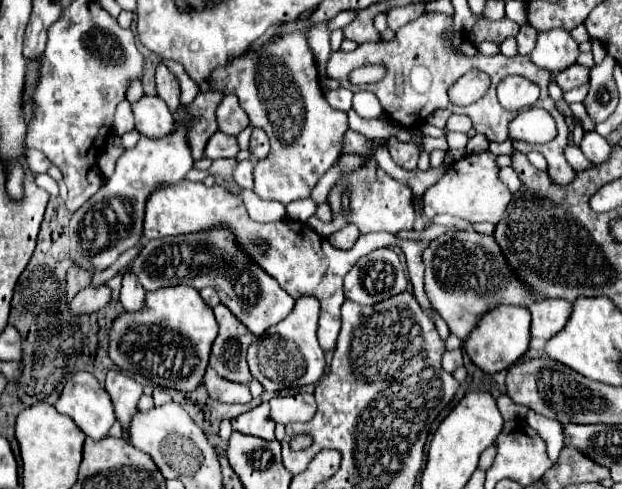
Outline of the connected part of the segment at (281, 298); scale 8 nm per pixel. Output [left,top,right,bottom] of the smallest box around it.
[131,226,295,336]

